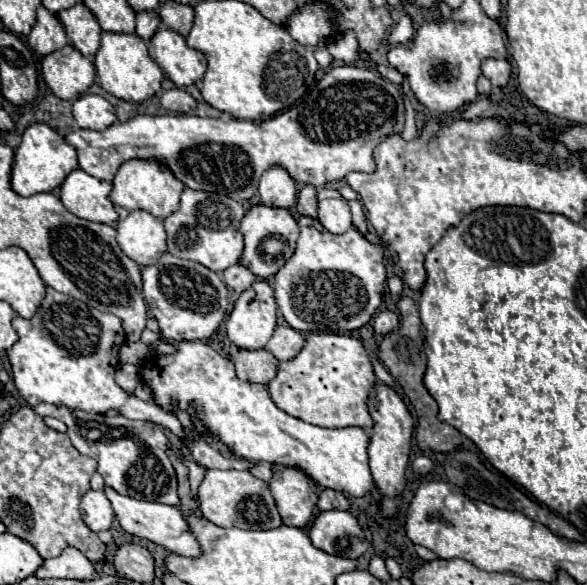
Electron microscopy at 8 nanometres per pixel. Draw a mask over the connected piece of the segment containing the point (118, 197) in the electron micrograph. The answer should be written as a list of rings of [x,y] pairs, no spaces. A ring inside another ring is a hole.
[[[134,158],[134,160],[126,160],[120,168],[118,174],[114,178],[114,188],[110,192],[110,200],[114,204],[124,206],[126,210],[148,210],[154,216],[166,218],[170,216],[178,206],[180,206],[180,194],[186,188],[184,182],[180,182],[174,172],[162,164],[158,158]]]

